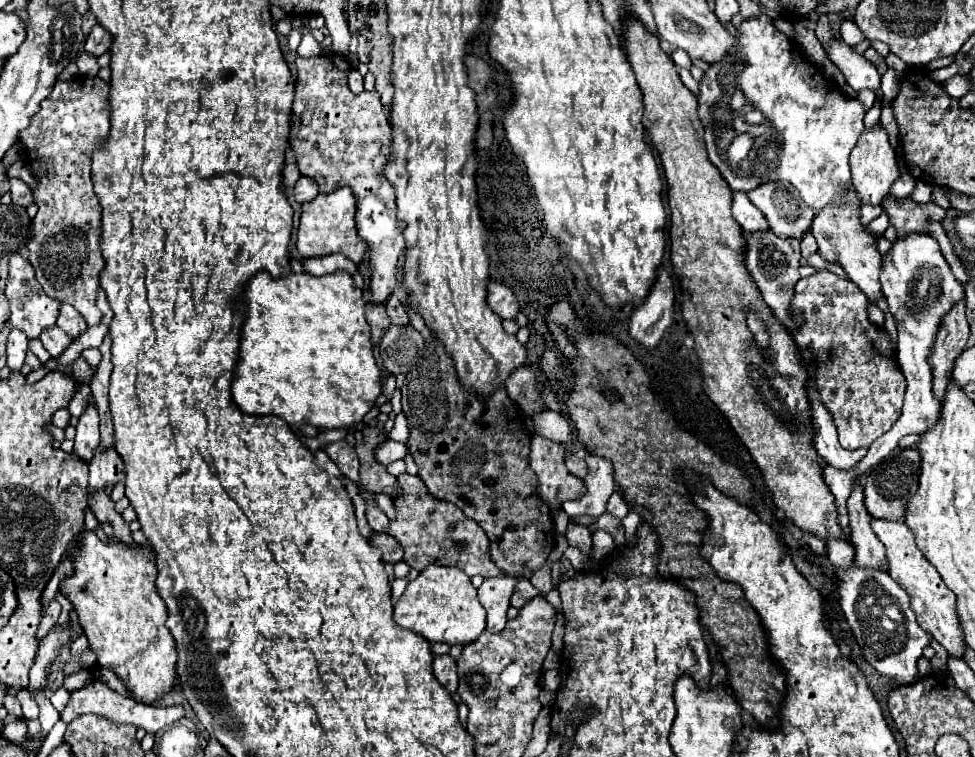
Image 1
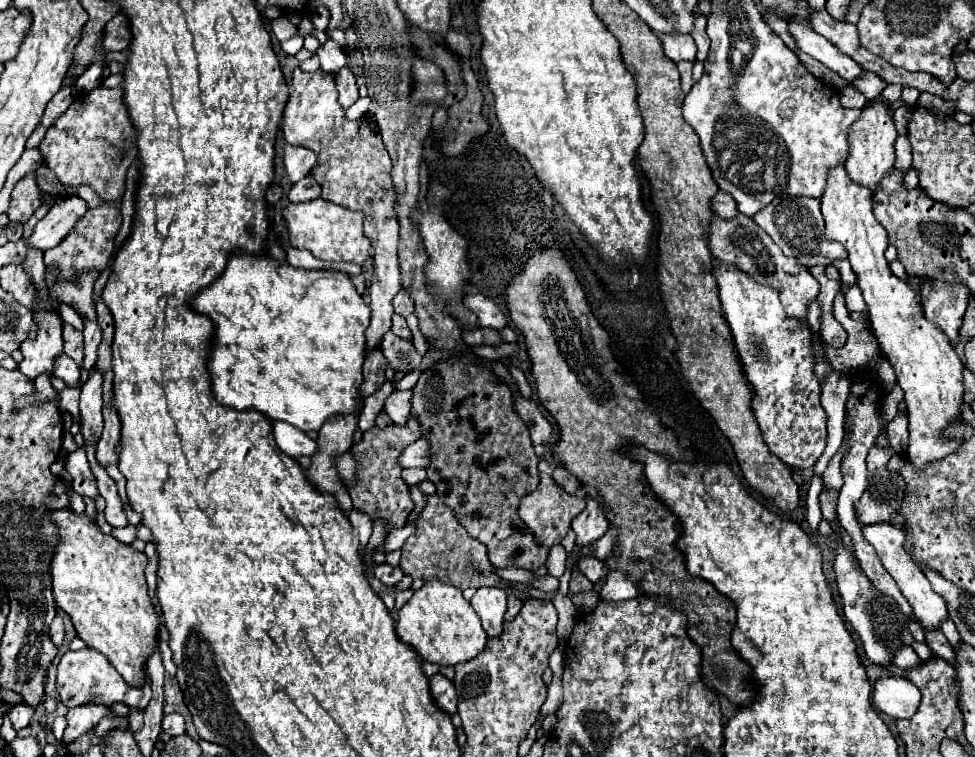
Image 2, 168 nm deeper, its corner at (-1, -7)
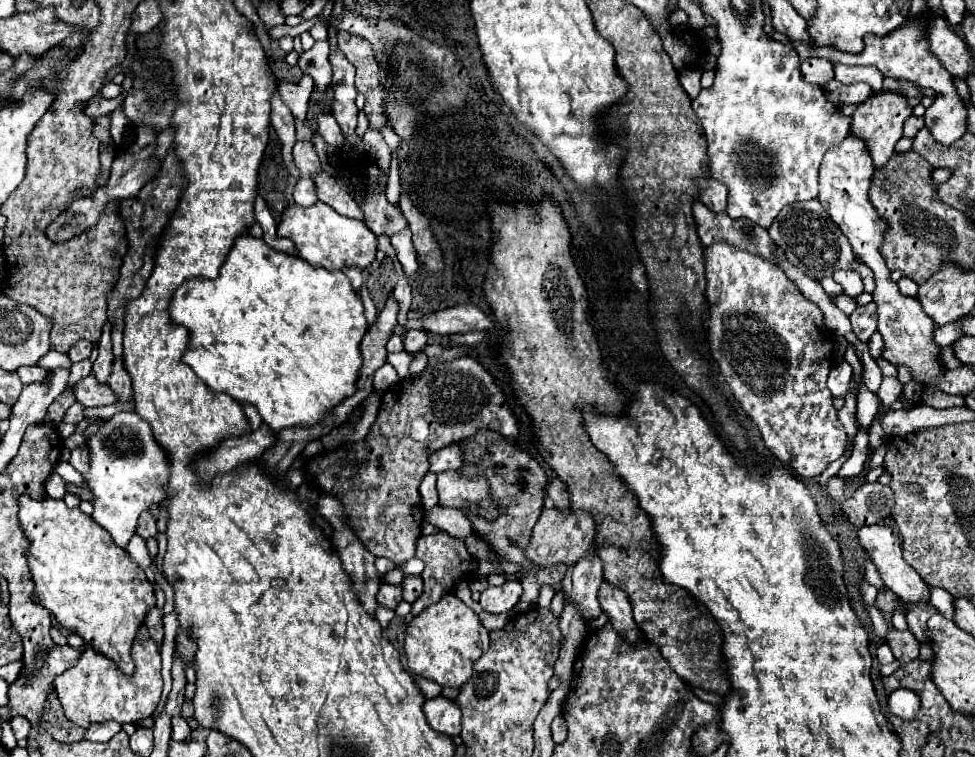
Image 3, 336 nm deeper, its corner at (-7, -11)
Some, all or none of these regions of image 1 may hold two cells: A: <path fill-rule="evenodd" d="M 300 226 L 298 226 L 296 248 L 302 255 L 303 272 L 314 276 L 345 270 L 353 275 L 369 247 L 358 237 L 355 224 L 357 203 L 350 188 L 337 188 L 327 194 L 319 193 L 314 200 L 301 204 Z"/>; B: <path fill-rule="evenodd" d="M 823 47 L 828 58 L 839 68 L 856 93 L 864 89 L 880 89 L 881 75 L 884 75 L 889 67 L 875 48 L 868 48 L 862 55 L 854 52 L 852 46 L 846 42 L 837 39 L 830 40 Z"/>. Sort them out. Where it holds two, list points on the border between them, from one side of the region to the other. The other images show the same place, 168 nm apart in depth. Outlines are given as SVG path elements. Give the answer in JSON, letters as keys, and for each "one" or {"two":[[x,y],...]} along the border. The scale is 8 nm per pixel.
{"A":{"two":[[303,257],[338,252],[346,255],[356,265]]},"B":{"two":[[862,55],[874,66],[880,75]]}}

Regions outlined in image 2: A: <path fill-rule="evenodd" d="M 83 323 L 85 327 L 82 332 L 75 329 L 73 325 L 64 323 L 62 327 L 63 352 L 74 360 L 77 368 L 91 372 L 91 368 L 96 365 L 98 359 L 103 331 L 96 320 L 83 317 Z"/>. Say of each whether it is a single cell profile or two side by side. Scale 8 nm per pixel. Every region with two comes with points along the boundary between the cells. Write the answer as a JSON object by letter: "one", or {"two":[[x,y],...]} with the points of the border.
{"A":{"two":[[82,332],[84,346],[81,368]]}}

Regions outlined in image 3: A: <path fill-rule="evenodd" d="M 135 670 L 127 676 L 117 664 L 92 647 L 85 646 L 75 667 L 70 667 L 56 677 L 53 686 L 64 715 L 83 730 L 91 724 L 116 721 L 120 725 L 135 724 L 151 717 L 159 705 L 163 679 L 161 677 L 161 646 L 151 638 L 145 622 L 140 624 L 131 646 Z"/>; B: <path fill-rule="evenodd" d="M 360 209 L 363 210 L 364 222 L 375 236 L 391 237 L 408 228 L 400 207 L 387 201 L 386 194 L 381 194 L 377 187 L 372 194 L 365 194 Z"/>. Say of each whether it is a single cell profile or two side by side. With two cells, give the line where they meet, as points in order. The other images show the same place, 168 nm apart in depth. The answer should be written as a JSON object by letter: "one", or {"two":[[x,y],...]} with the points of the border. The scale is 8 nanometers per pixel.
{"A":"one","B":"one"}

